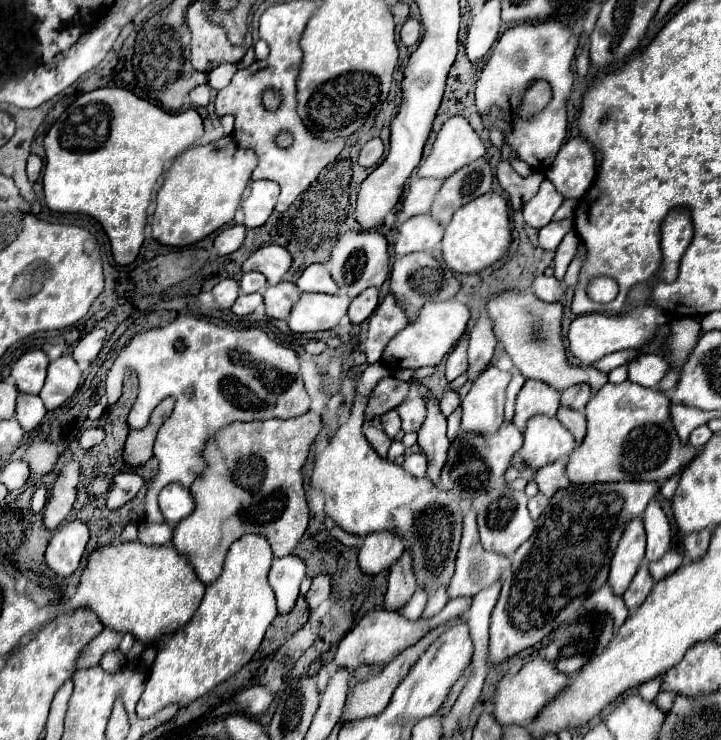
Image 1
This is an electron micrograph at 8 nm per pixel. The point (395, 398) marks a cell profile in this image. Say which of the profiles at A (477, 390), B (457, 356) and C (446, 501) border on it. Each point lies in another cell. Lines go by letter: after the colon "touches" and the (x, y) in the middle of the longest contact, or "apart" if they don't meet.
A: apart
B: apart
C: touches (372, 391)

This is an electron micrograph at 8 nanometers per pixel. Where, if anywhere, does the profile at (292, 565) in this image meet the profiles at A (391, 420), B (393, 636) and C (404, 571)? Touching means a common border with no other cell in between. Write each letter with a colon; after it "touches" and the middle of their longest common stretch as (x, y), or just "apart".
A: apart
B: apart
C: apart

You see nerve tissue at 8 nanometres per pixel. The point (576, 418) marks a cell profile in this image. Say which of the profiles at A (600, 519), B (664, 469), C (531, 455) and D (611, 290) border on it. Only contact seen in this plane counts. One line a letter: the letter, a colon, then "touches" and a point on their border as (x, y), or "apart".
A: apart
B: touches (586, 427)
C: touches (566, 428)
D: apart

